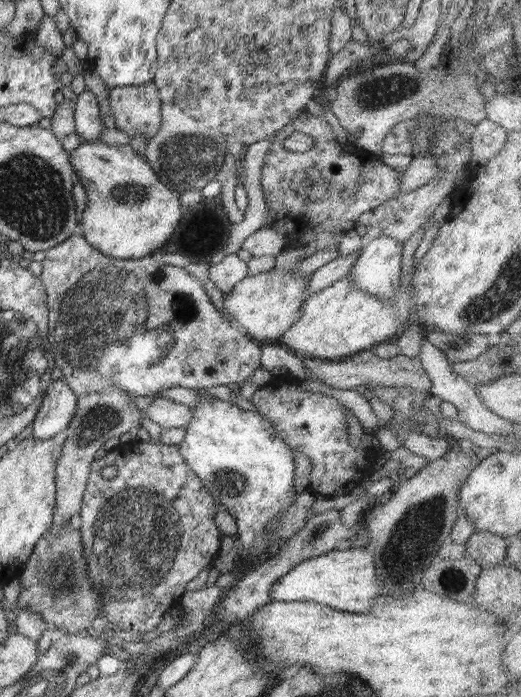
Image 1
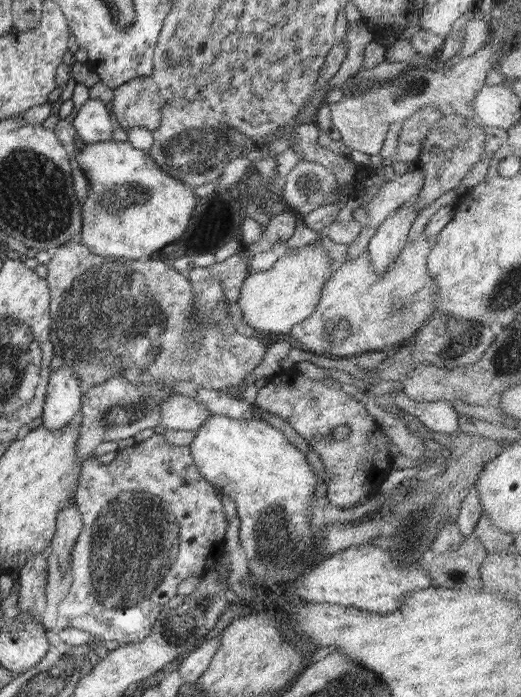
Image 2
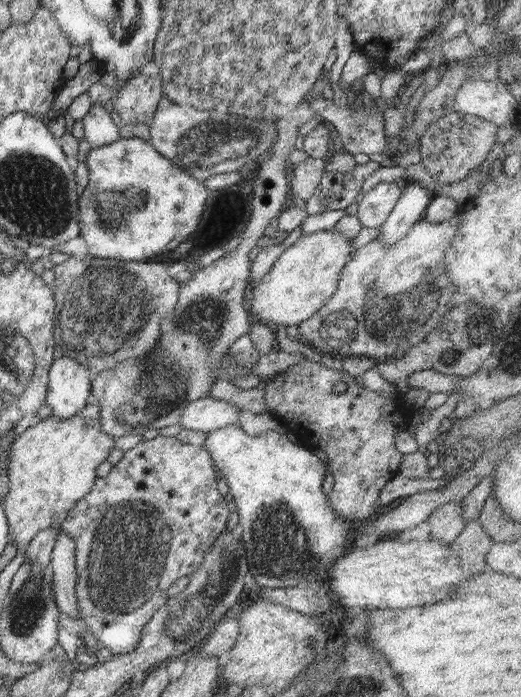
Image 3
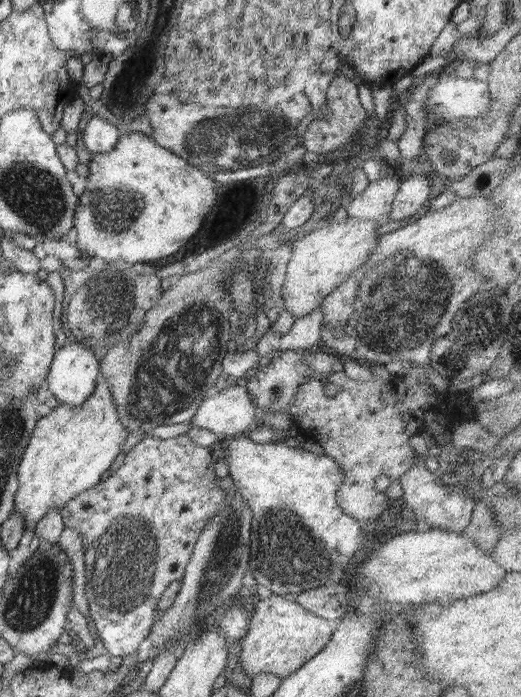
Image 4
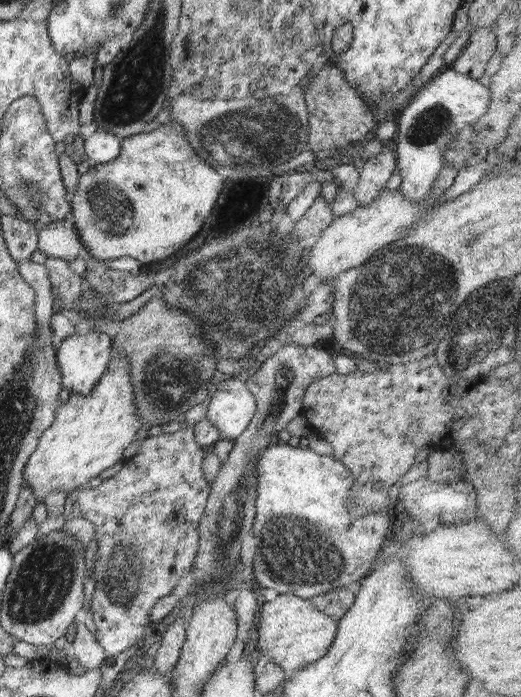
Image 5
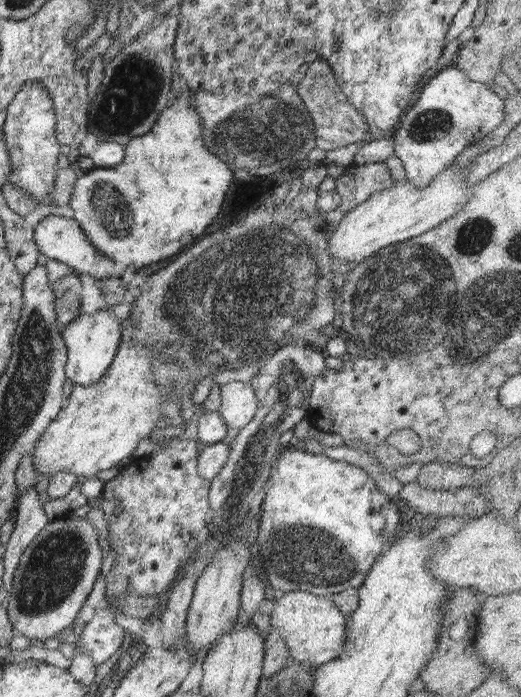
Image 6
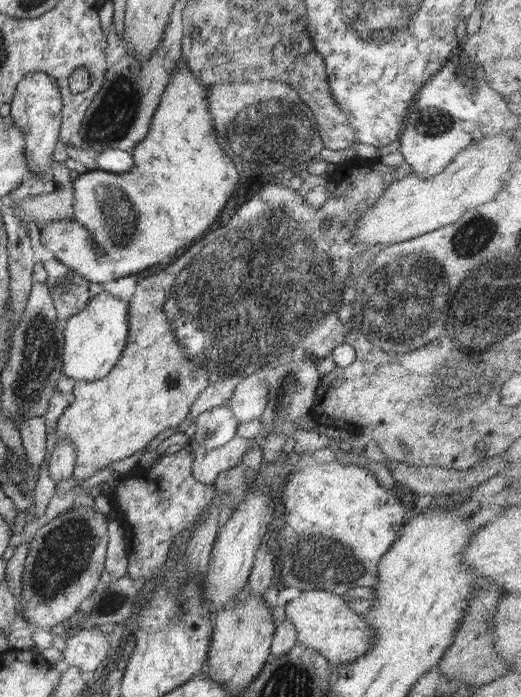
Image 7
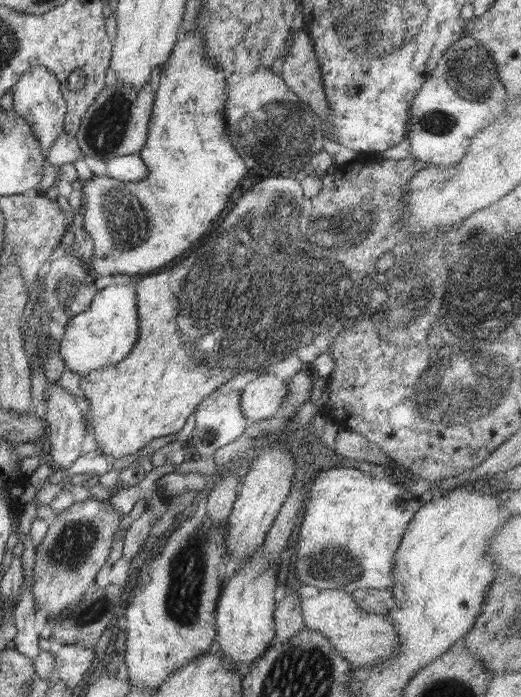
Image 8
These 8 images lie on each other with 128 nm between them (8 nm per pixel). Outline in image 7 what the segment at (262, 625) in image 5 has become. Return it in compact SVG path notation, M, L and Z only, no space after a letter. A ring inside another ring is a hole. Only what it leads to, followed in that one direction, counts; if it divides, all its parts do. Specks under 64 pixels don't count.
M324 590L302 591L299 598L292 600L286 606L286 618L296 626L298 643L304 643L306 647L316 650L320 656L326 657L334 665L352 662L372 648L372 625L361 614L352 611L348 604L345 604L342 595Z

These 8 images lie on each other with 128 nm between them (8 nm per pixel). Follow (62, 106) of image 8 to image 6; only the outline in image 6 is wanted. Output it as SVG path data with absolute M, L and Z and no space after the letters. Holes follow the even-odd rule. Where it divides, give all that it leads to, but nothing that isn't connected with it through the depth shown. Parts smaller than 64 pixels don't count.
M26 82L18 95L5 108L6 119L3 128L4 143L8 147L8 160L12 170L6 178L8 184L18 186L38 204L55 206L50 199L58 173L60 144L56 138L56 112L54 101L41 82Z

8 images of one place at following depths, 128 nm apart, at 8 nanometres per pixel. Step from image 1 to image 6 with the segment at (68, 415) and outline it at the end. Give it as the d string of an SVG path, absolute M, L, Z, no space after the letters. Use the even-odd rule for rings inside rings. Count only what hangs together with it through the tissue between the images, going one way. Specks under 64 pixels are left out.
M107 307L93 313L82 312L73 321L67 320L61 336L68 349L65 375L73 384L82 386L94 384L106 374L112 364L121 342L122 330L122 322L116 318L114 309L114 307Z

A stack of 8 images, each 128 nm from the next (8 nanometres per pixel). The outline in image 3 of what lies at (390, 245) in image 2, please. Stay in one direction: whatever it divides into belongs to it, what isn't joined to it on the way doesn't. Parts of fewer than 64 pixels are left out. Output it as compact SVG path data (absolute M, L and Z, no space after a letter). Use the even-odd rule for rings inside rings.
M407 181L402 195L384 224L380 226L380 239L384 245L392 245L408 235L412 227L425 216L428 204L434 195L423 184Z

